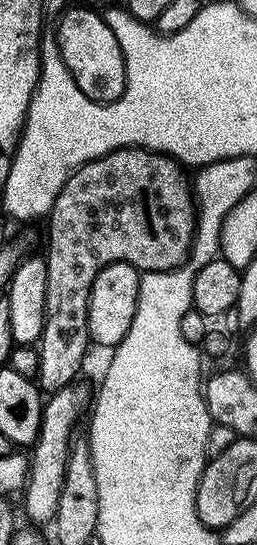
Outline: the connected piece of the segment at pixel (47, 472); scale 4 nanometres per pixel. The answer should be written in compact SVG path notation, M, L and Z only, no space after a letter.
M76 383L65 387L59 393L50 394L43 407L43 426L37 443L30 454L31 474L27 477L27 513L39 525L50 526L57 515L57 507L61 499L63 484L67 478L67 464L71 458L71 446L76 440L75 428L83 417L83 411L88 410L89 397L82 389L82 384Z

